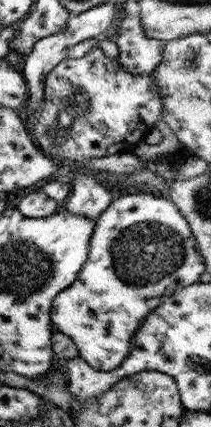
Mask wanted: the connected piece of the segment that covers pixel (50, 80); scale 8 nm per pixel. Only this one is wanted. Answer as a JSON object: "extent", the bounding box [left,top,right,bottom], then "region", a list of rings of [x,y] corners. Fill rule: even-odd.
{"extent":[20,45,162,160],"region":[[[97,45],[80,59],[65,57],[60,63],[57,63],[57,66],[45,77],[43,92],[45,93],[44,104],[39,109],[34,107],[32,112],[25,110],[25,115],[20,111],[20,115],[22,116],[24,129],[26,129],[26,133],[30,136],[32,143],[46,157],[54,159],[88,160],[93,157],[112,155],[119,150],[132,151],[132,148],[137,146],[138,143],[143,142],[146,135],[152,131],[154,123],[162,119],[161,97],[157,94],[158,90],[152,74],[128,73],[124,68],[119,66],[116,58],[106,57]],[[76,94],[84,94],[88,98],[89,112],[84,112],[84,114],[76,116],[72,123],[72,129],[68,129],[68,133],[64,135],[64,139],[60,141],[60,145],[52,145],[52,141],[46,135],[46,130],[52,128],[52,124],[54,124],[62,106],[68,105],[72,101],[72,97]]]}

